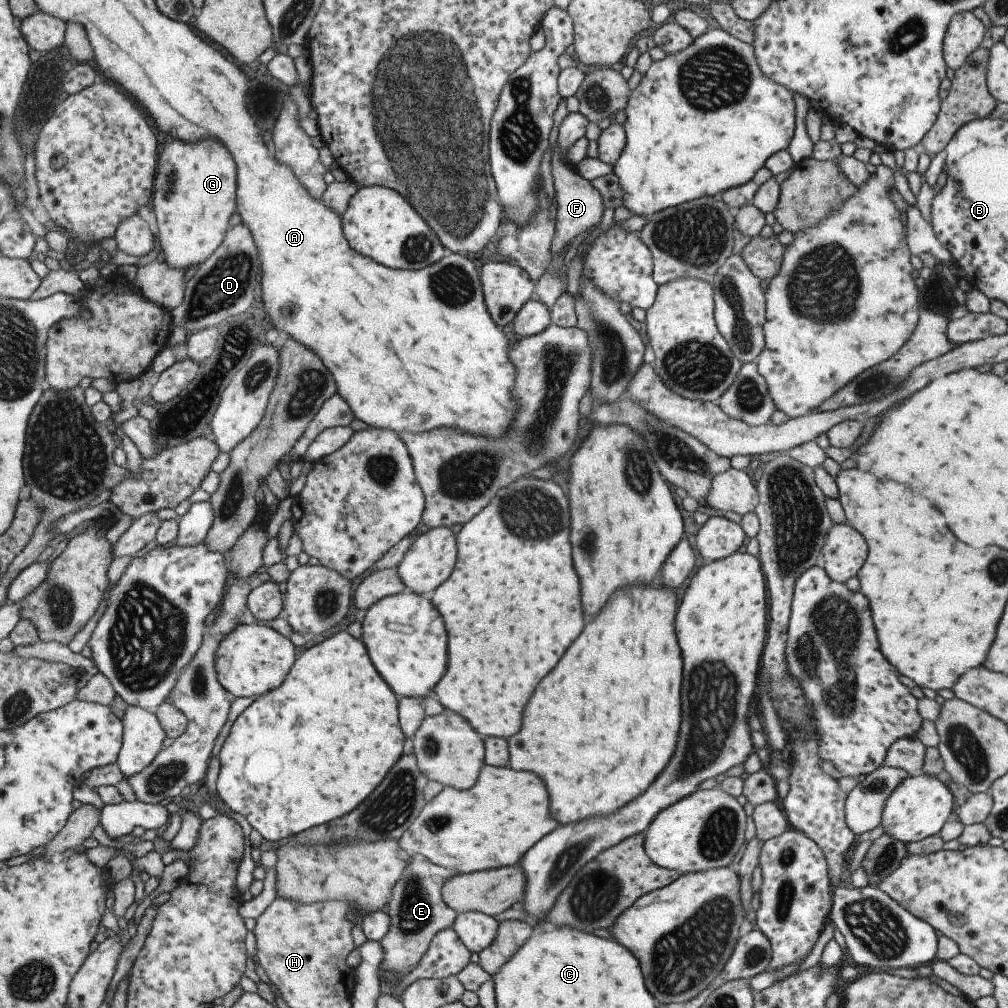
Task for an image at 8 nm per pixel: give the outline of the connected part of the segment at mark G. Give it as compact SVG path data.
M203 140L197 144L171 142L165 150L160 146L149 206L156 218L157 240L166 266L185 271L189 266L200 265L221 244L229 229L229 216L235 208L235 166L231 156L215 140Z

